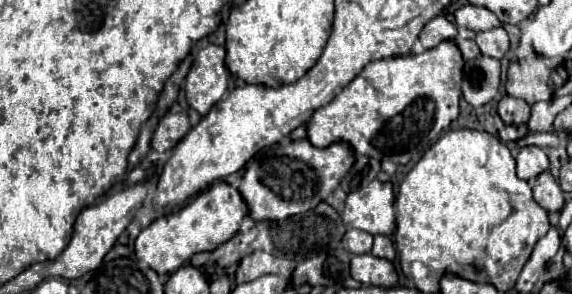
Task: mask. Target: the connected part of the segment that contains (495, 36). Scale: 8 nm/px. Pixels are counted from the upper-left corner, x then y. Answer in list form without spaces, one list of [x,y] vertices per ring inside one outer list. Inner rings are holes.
[[[494,27],[490,31],[482,31],[482,33],[476,35],[474,41],[476,41],[476,45],[478,45],[482,55],[494,57],[498,61],[506,55],[508,45],[510,45],[508,43],[508,35],[506,35],[506,31],[502,27]]]

